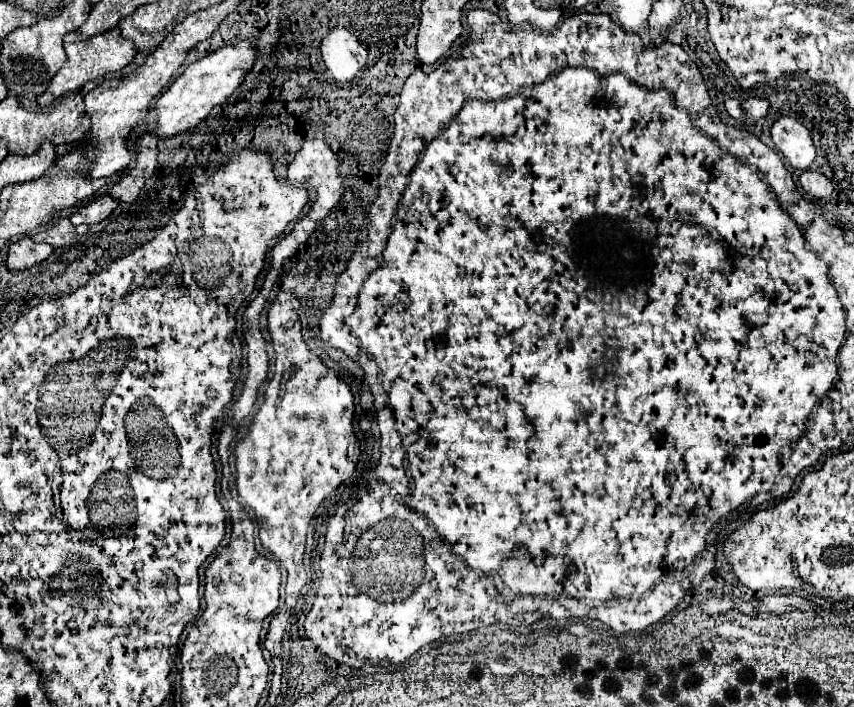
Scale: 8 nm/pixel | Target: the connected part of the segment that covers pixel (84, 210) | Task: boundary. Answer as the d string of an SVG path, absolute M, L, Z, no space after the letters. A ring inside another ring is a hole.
M102 194L102 196L98 196L98 198L94 198L92 202L80 206L78 210L74 210L72 216L70 216L70 222L72 222L74 226L78 226L78 224L96 224L96 222L102 222L102 220L106 220L106 218L116 210L116 206L118 206L118 200L110 198L108 194Z

